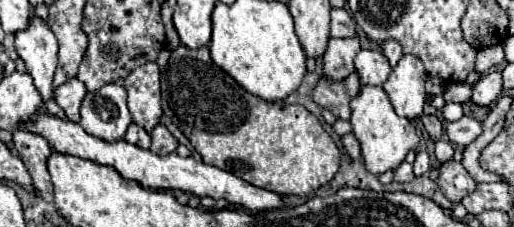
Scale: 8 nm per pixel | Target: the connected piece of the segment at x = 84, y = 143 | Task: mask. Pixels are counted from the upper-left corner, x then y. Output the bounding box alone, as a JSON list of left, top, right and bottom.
[18,112,284,210]

